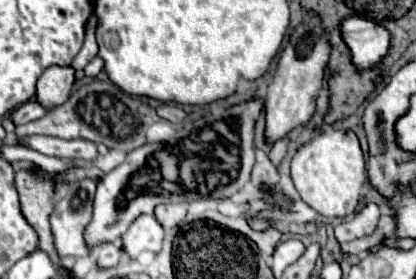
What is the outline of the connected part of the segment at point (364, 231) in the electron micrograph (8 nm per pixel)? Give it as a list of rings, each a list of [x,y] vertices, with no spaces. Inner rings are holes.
[[[367,204],[367,206],[363,206],[363,210],[353,220],[335,226],[335,238],[339,240],[339,244],[343,244],[349,240],[371,236],[375,232],[377,222],[379,222],[377,204]]]

